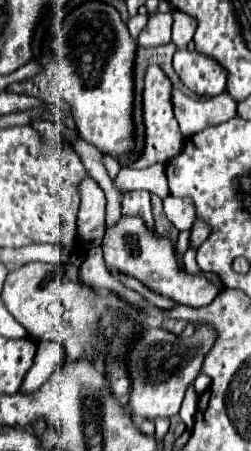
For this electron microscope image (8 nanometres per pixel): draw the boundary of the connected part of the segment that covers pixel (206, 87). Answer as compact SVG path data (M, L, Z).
M177 50L173 56L173 66L181 76L183 84L197 94L215 96L225 90L225 68L197 50Z

